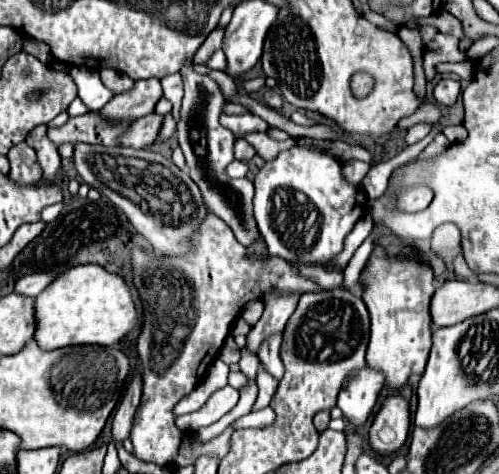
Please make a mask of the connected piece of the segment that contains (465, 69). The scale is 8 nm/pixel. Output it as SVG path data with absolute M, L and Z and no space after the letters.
M465 61L461 63L440 63L437 65L437 73L454 72L460 76L461 79L472 79L474 75L473 63Z

